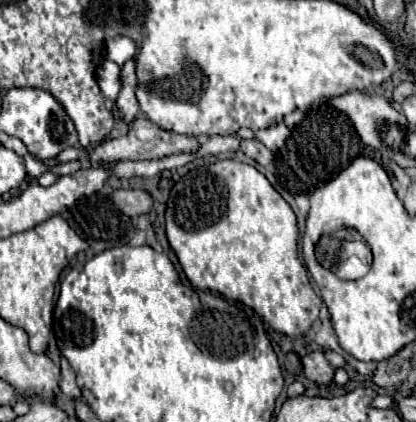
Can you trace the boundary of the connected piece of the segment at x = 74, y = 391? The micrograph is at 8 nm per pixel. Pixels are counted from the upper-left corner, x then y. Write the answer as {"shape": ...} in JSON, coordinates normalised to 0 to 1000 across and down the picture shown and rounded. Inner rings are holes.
{"shape":[[[149,844],[144,855],[144,922],[173,950],[197,948],[195,922],[185,912],[183,884]]]}

